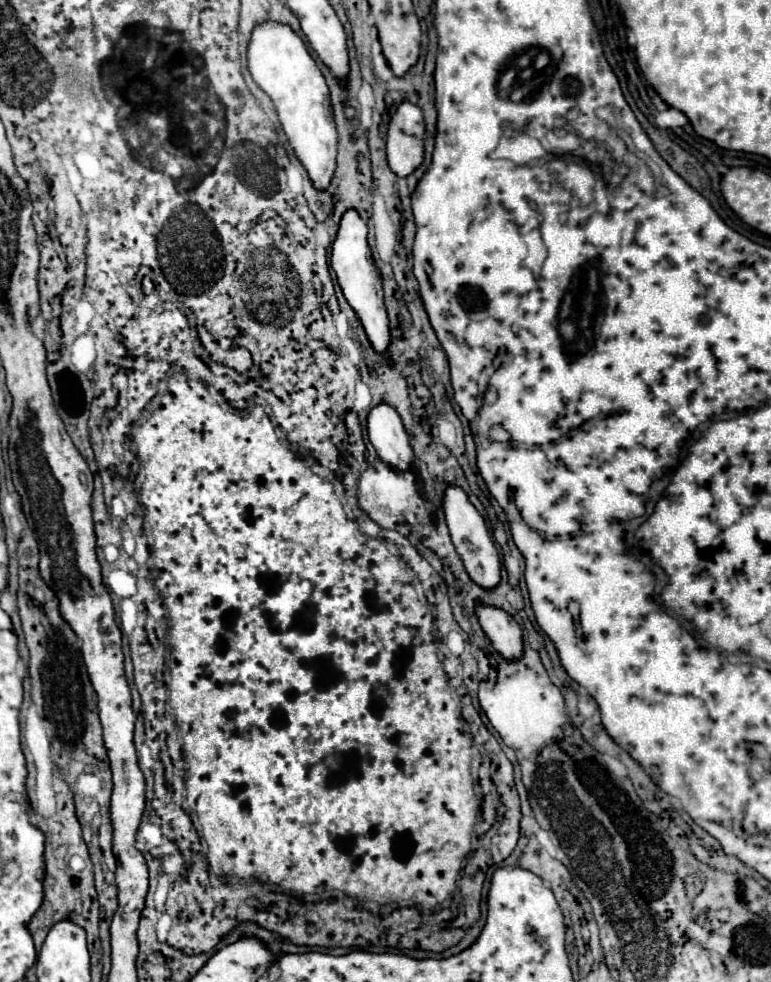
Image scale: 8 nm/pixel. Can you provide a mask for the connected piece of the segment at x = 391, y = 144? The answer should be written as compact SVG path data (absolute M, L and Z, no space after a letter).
M403 101L389 121L387 129L387 163L399 177L411 175L423 161L425 121L421 109Z

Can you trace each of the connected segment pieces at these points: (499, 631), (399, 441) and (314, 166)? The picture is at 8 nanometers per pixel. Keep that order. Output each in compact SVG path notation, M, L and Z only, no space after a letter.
M477 603L475 615L479 617L481 629L487 633L493 647L505 659L521 657L521 651L523 651L521 627L507 611L493 607L493 605L487 605L487 603Z
M379 403L369 411L367 431L369 441L377 449L377 455L385 459L385 463L391 467L409 467L409 463L413 463L407 431L399 413L391 405Z
M265 19L251 31L247 47L247 69L253 81L271 97L289 145L307 169L311 181L317 189L325 189L331 183L335 171L337 131L329 87L319 65L307 51L307 45L287 23Z

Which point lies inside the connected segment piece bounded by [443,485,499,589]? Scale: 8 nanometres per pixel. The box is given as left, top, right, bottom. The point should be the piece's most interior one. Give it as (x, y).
(468, 530)

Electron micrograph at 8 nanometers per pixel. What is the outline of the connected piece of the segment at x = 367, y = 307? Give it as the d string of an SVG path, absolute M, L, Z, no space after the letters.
M347 209L341 217L339 231L337 231L337 237L333 241L331 267L337 275L337 281L343 289L347 303L353 307L353 311L361 319L369 341L373 343L373 347L377 347L377 351L385 351L385 347L389 345L389 319L387 319L387 311L383 307L381 273L375 267L371 247L367 243L367 231L369 231L367 221L355 209Z

